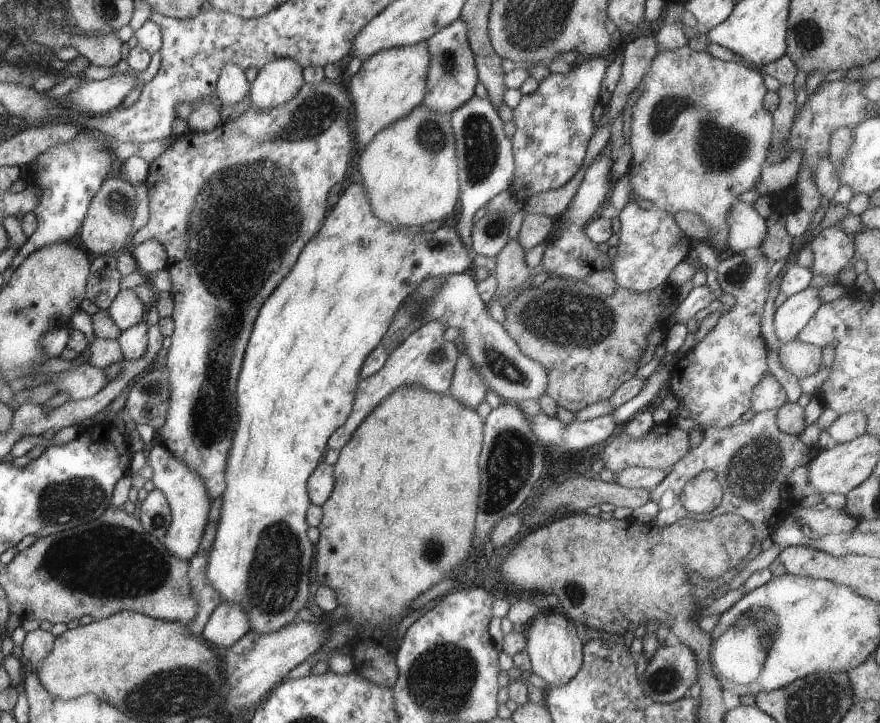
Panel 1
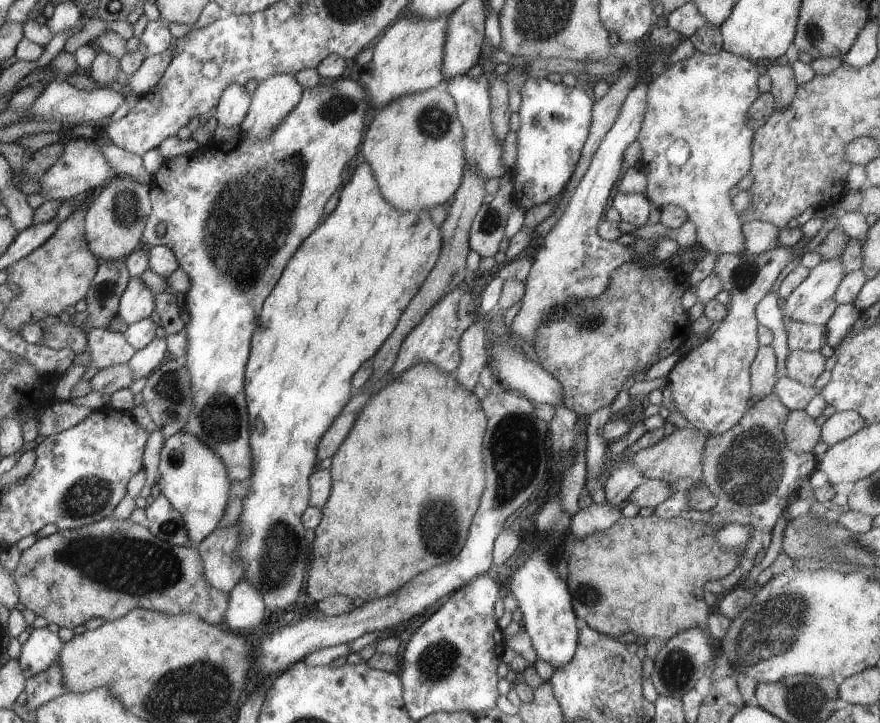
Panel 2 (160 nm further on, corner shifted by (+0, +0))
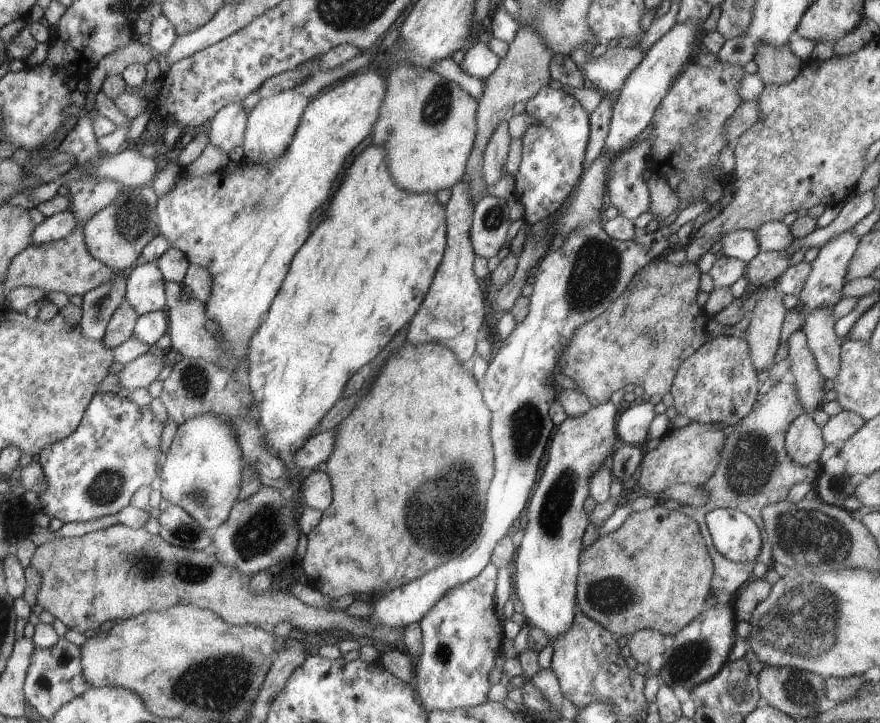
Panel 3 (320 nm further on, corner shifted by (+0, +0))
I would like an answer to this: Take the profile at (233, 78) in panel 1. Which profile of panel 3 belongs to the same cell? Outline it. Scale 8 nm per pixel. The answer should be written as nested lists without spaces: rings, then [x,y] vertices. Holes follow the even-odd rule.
[[[242,103],[227,104],[214,115],[210,124],[209,143],[231,158],[238,156],[247,127],[247,114]]]

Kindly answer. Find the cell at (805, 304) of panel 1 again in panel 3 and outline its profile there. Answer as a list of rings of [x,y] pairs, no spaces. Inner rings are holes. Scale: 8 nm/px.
[[[847,230],[832,240],[826,241],[819,248],[818,256],[811,262],[812,270],[806,279],[804,288],[799,294],[797,305],[800,306],[802,314],[808,314],[817,308],[826,305],[836,305],[843,298],[843,288],[846,281],[847,270],[857,249],[857,244],[861,238],[854,232]]]

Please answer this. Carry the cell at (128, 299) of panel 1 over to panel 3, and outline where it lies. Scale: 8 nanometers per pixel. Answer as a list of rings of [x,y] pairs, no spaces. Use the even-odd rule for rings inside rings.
[[[157,261],[144,262],[131,269],[125,280],[125,299],[138,316],[152,311],[166,311],[168,294],[164,274]]]

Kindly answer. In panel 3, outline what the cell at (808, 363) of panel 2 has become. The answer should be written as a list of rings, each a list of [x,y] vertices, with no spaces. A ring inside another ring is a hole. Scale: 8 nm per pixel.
[[[797,330],[788,337],[789,355],[792,364],[795,389],[801,405],[807,414],[814,414],[822,409],[823,398],[826,394],[824,382],[826,379],[820,374],[815,356],[807,343],[804,331]]]

